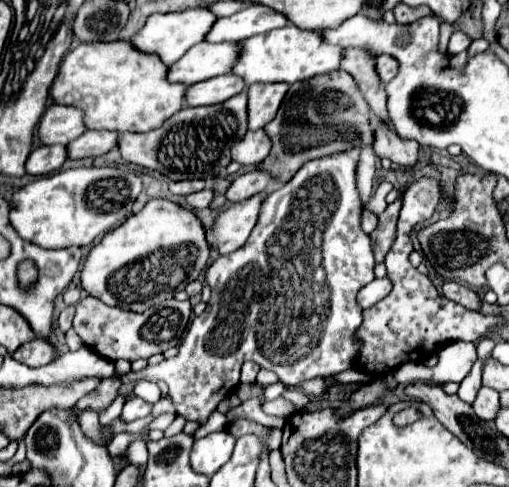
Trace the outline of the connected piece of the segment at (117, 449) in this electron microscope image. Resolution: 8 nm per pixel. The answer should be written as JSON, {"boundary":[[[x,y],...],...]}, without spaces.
{"boundary":[[[122,432],[117,435],[115,435],[110,444],[107,446],[107,450],[111,457],[119,457],[123,455],[128,447],[128,445],[133,441],[133,440],[138,440],[141,439],[141,433],[138,434],[133,434],[129,432]]]}

